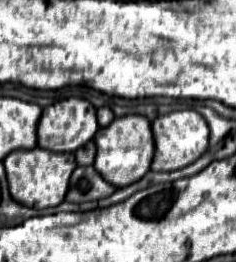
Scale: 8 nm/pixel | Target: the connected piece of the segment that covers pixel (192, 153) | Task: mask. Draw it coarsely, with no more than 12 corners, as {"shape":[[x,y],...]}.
{"shape":[[196,111],[152,121],[152,171],[178,171],[206,153],[210,129]]}

